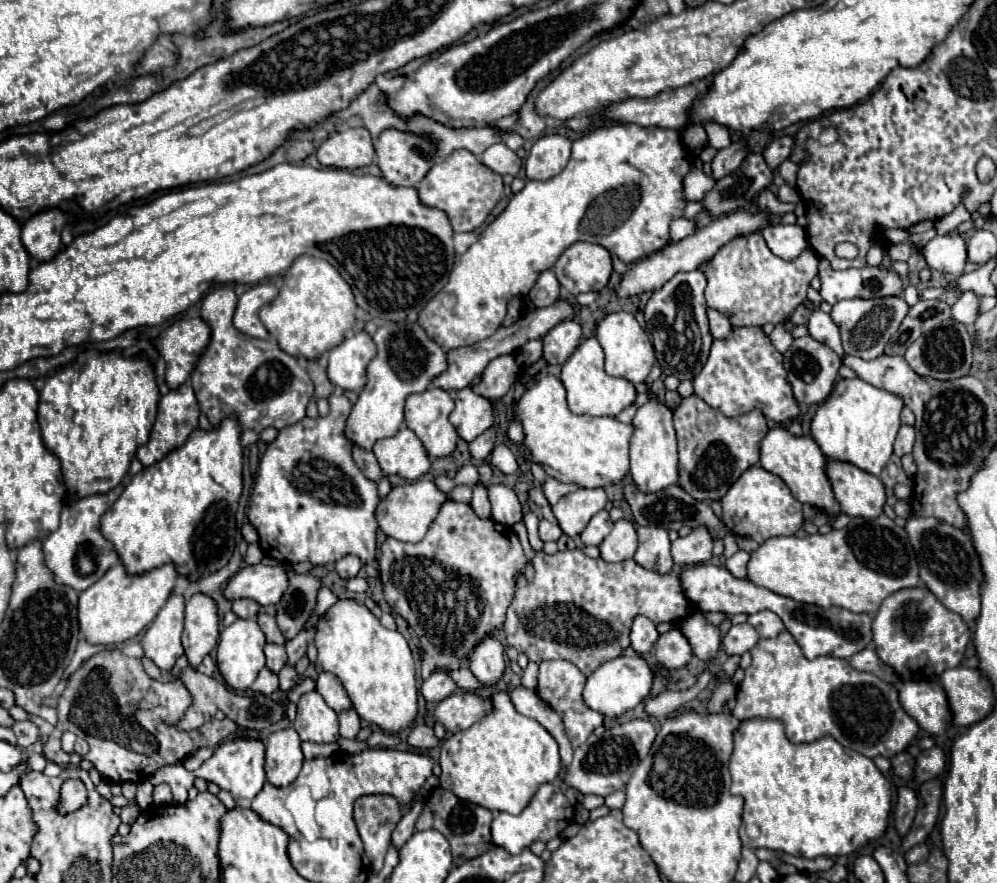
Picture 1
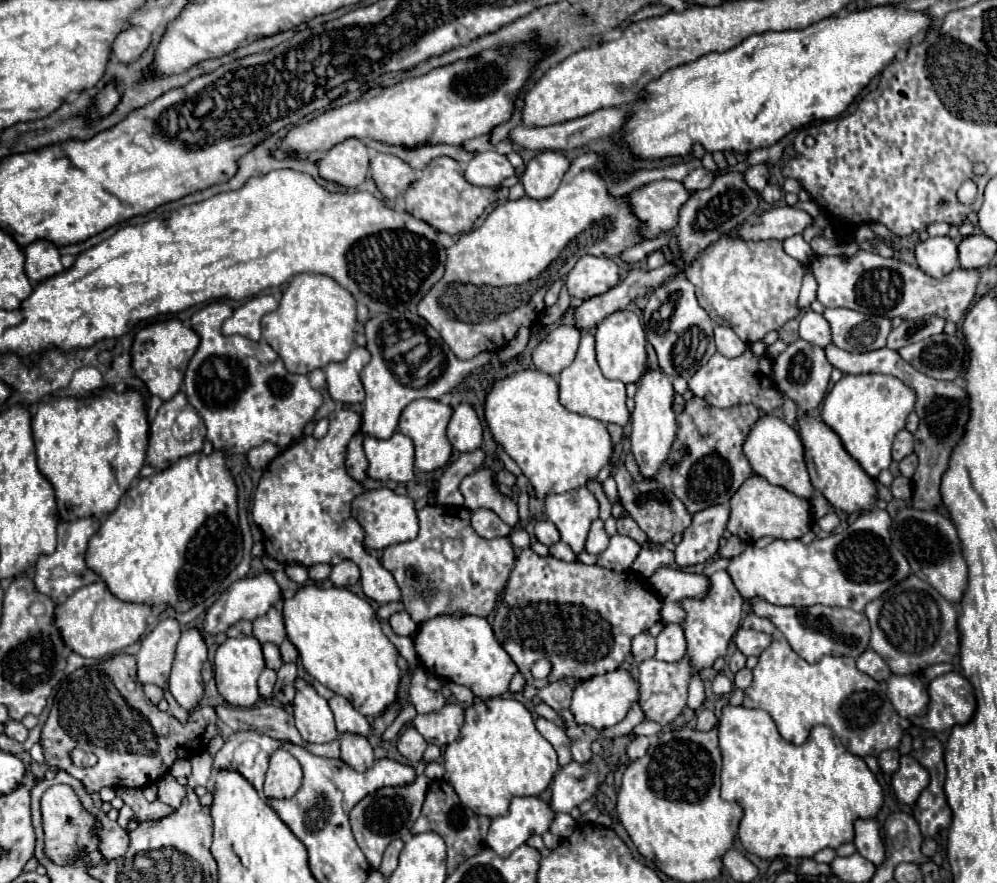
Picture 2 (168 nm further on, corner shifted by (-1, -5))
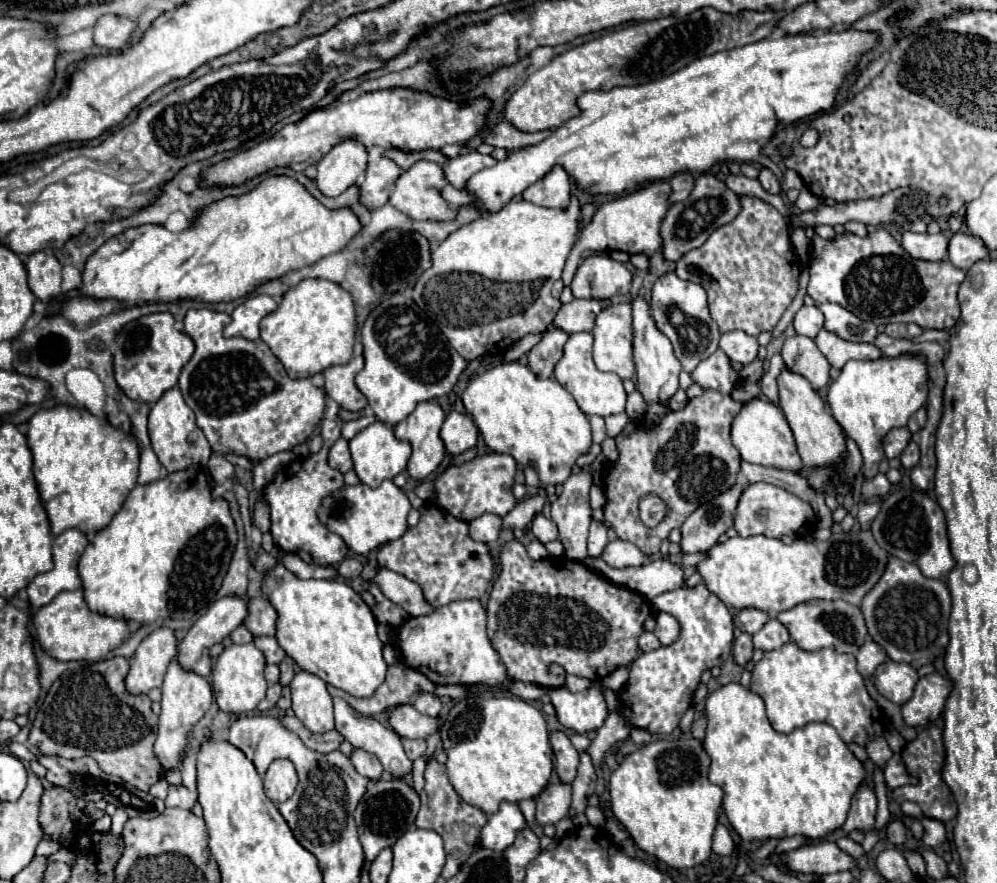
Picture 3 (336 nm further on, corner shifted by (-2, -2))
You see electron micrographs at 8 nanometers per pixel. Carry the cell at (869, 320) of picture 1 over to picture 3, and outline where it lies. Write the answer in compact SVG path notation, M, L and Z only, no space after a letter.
M822 303L820 311L826 317L824 329L846 341L872 343L878 337L878 327L872 321L862 321L848 309L836 303Z

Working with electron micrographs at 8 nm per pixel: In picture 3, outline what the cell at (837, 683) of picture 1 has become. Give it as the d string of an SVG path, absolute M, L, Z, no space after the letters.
M788 641L776 651L766 651L754 665L750 691L764 699L768 719L778 733L792 733L812 721L832 725L844 743L866 745L872 737L882 735L886 717L876 699L866 689L864 677L856 669L856 657L822 649L818 653L802 651L794 641Z

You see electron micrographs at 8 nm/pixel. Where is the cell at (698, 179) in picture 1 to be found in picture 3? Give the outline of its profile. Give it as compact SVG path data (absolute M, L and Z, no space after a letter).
M654 181L648 183L632 193L626 193L622 197L616 197L612 201L606 201L598 207L598 211L594 213L592 221L582 229L580 239L576 243L576 247L572 249L564 273L562 273L562 281L564 285L570 285L572 277L574 277L574 269L580 265L582 261L582 253L584 251L626 251L630 255L642 253L646 257L652 257L660 245L662 245L662 237L660 237L660 225L670 209L668 205L668 193L672 193L672 187L668 181Z

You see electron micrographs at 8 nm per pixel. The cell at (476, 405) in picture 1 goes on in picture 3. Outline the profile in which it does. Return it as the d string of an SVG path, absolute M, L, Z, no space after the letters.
M452 411L446 417L446 421L444 421L442 429L440 429L440 437L442 437L444 445L446 445L446 451L450 455L458 455L458 453L464 453L466 449L476 447L478 429L476 429L470 415Z

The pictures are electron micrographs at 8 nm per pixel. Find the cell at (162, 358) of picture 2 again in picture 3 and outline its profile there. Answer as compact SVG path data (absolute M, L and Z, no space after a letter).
M152 313L128 323L116 337L114 371L124 393L142 403L156 403L168 389L178 385L182 367L194 353L192 339L174 327L172 313Z

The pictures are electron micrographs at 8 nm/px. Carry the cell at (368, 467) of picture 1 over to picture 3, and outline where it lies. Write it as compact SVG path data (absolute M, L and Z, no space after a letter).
M338 439L328 455L328 463L338 469L340 473L346 473L352 469L352 457L350 457L350 449L348 449L348 441L346 439Z

